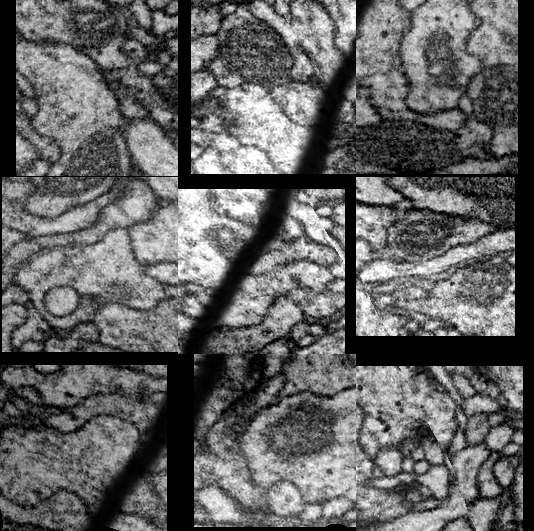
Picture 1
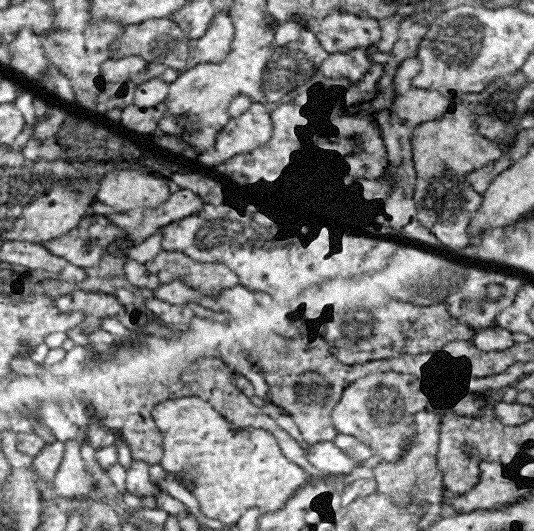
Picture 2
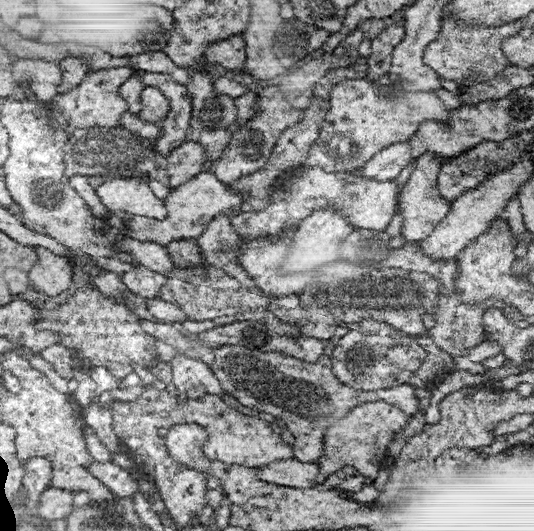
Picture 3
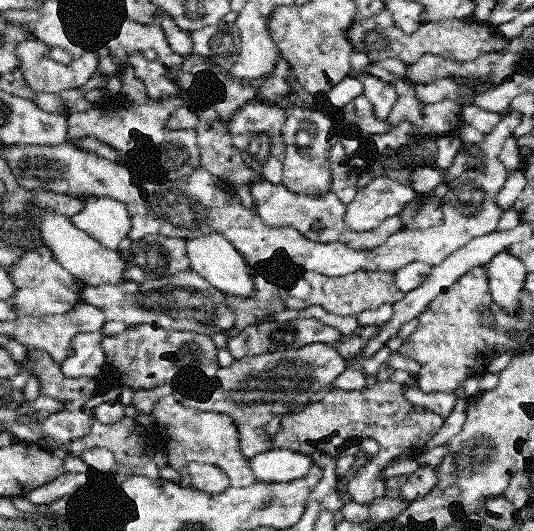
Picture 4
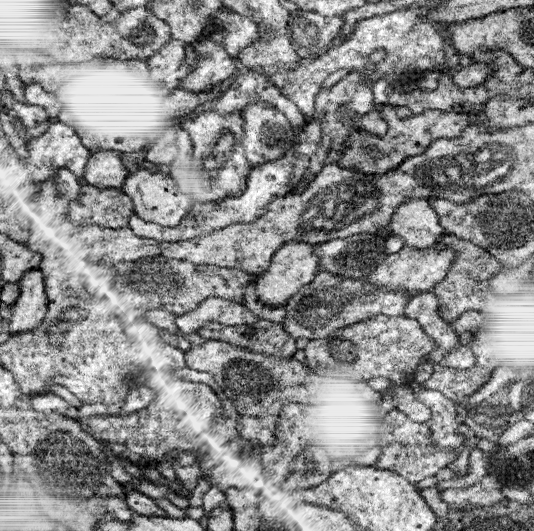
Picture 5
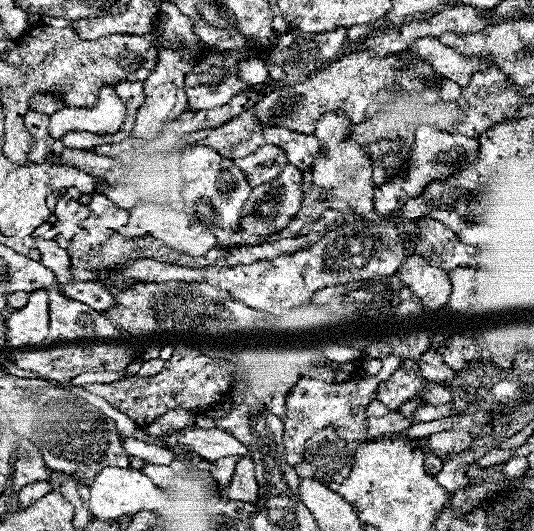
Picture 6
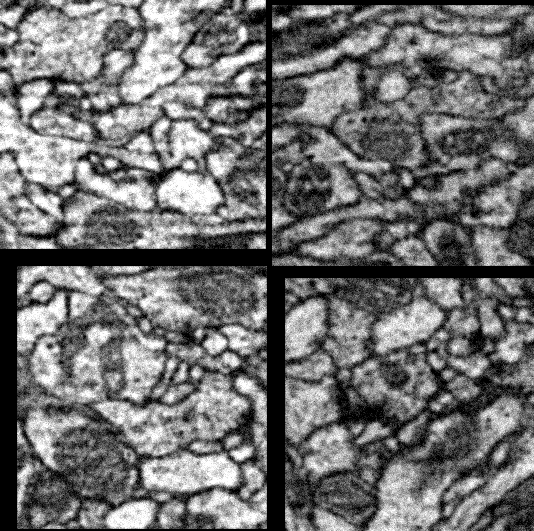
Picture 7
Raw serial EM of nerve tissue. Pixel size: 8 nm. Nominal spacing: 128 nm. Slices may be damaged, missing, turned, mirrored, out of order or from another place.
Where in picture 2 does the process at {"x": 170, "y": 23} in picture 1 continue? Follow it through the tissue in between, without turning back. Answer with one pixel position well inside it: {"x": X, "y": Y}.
{"x": 389, "y": 29}

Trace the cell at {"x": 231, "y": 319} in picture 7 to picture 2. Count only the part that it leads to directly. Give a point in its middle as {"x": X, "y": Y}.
{"x": 169, "y": 266}

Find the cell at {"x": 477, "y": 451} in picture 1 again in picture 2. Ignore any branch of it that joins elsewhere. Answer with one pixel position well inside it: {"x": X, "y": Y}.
{"x": 69, "y": 481}

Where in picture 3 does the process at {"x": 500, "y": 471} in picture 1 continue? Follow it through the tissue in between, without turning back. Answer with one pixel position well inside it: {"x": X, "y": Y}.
{"x": 38, "y": 472}

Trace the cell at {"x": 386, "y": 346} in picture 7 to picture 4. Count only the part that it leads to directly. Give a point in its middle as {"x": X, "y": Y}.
{"x": 84, "y": 258}

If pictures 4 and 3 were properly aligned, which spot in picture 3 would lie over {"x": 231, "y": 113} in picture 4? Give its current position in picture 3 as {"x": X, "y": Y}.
{"x": 286, "y": 108}

